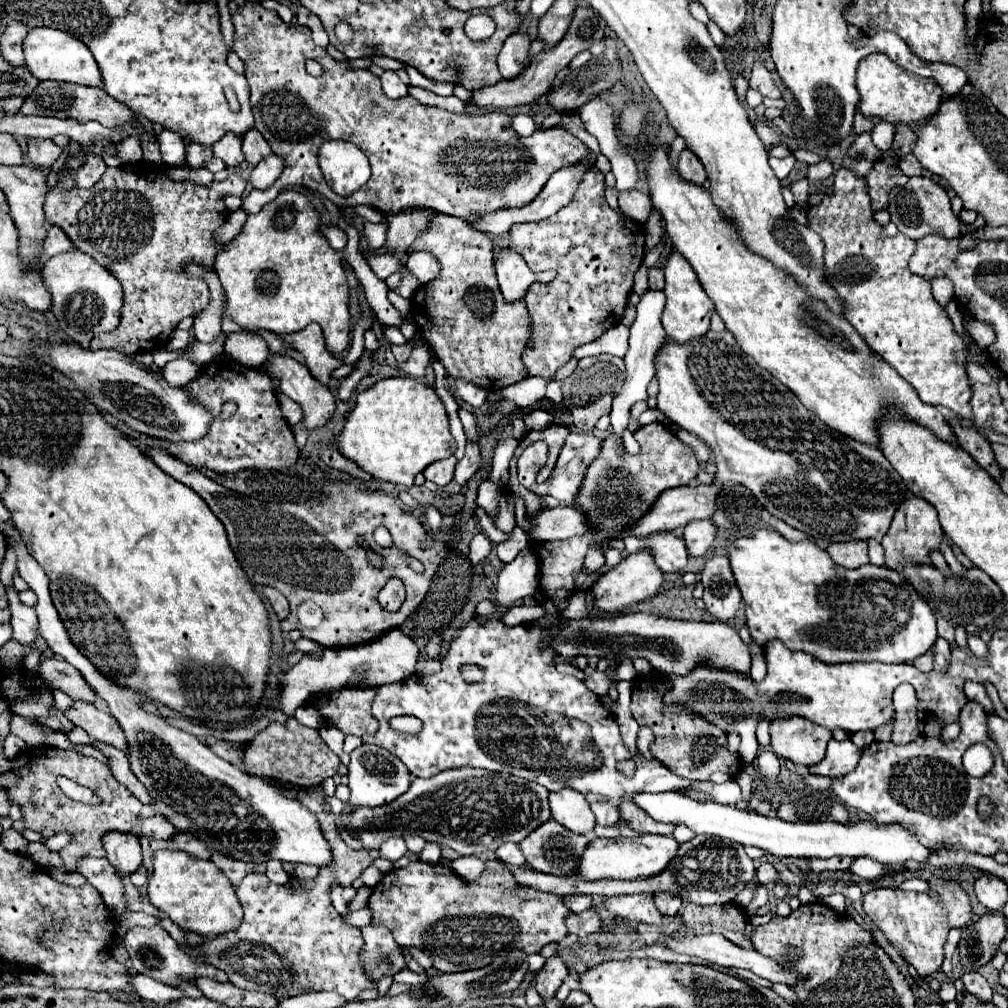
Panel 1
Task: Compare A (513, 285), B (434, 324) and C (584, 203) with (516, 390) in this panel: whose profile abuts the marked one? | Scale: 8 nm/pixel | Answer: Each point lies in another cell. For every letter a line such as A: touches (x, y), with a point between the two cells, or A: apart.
A: apart
B: touches (513, 383)
C: touches (540, 377)

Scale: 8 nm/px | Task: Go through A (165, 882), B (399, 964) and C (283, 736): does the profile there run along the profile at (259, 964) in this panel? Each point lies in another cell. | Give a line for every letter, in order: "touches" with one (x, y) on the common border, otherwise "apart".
A: touches (239, 923)
B: touches (360, 962)
C: touches (310, 787)

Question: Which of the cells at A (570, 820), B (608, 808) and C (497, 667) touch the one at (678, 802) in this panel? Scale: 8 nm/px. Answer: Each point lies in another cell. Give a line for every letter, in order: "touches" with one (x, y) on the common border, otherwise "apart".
A: apart
B: apart
C: touches (658, 792)

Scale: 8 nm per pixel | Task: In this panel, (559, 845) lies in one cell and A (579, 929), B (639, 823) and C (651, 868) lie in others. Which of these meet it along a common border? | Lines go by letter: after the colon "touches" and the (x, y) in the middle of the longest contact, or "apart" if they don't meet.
A: apart
B: apart
C: touches (580, 857)

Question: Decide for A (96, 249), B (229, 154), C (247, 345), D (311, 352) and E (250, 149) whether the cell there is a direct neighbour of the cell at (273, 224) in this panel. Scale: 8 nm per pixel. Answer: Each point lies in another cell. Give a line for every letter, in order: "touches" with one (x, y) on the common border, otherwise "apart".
A: touches (214, 258)
B: apart
C: touches (249, 331)
D: touches (321, 332)
E: apart

